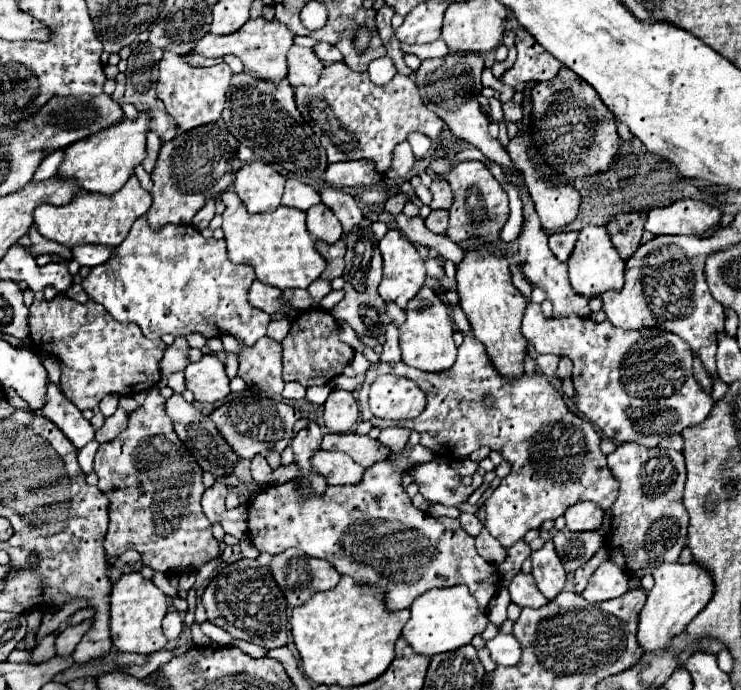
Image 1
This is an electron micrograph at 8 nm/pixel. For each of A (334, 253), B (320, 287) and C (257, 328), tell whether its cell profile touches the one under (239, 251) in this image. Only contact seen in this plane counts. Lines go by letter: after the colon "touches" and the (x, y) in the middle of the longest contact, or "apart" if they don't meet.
A: touches (321, 255)
B: touches (313, 281)
C: touches (238, 263)

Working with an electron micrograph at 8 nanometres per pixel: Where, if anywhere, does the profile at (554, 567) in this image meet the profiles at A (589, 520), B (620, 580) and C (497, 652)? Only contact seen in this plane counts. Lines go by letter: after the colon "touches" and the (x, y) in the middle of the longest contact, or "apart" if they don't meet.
A: apart
B: apart
C: apart

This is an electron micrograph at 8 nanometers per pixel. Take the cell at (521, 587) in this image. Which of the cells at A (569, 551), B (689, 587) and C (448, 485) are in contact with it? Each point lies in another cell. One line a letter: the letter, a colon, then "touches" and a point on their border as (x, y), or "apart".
A: apart
B: apart
C: apart

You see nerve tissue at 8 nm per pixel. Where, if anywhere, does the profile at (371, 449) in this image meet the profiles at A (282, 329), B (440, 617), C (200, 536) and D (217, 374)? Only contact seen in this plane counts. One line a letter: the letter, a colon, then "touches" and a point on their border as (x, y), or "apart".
A: apart
B: apart
C: apart
D: apart

